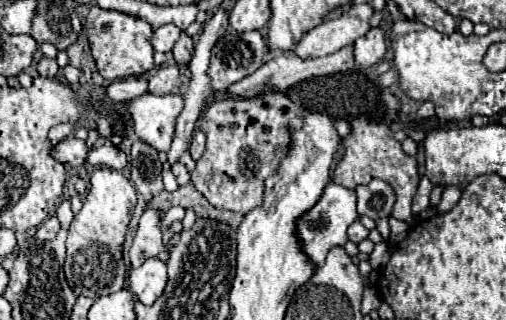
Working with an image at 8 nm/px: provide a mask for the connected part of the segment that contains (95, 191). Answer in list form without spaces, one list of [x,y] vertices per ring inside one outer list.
[[[96,169],[90,177],[90,191],[82,211],[74,217],[66,239],[66,281],[74,295],[88,295],[100,299],[104,295],[124,289],[126,263],[122,245],[128,233],[130,219],[136,209],[136,191],[130,181],[114,169]]]

